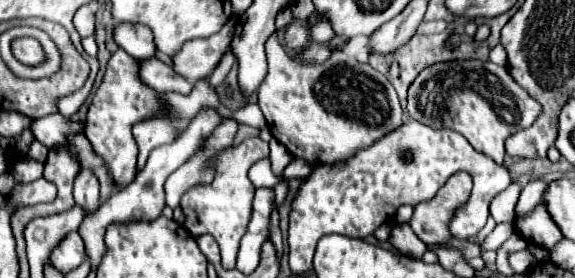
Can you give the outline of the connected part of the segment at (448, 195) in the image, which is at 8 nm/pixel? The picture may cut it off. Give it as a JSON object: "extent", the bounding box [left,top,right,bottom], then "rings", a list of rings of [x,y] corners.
{"extent":[410,173,472,247],"rings":[[[456,173],[438,191],[438,197],[434,197],[434,201],[418,203],[410,219],[410,227],[418,239],[426,241],[428,247],[450,243],[454,239],[450,233],[450,221],[454,219],[456,211],[466,205],[470,189],[472,179],[468,173]]]}

